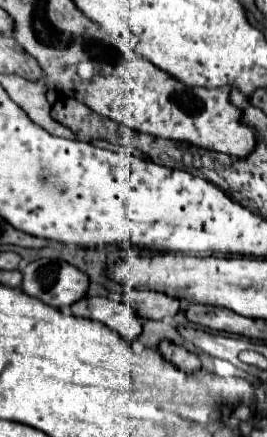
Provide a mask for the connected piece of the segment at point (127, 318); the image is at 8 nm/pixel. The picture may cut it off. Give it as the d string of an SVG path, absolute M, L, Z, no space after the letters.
M83 297L71 305L73 315L87 317L105 323L109 329L117 331L127 341L133 341L141 333L141 321L129 305L111 301L107 297Z

